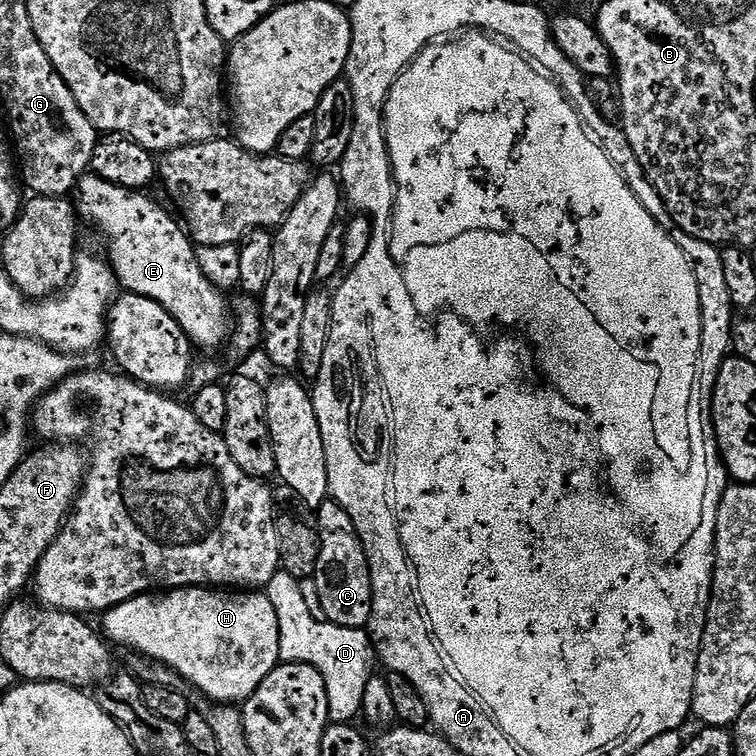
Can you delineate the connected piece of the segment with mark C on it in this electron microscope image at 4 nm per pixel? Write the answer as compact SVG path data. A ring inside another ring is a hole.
M325 502L320 505L318 515L320 515L320 524L318 523L320 557L314 583L316 583L316 596L320 599L320 608L324 611L323 619L329 624L337 624L340 627L367 629L372 618L372 567L368 565L364 543L356 533L352 517L346 514L341 504Z

